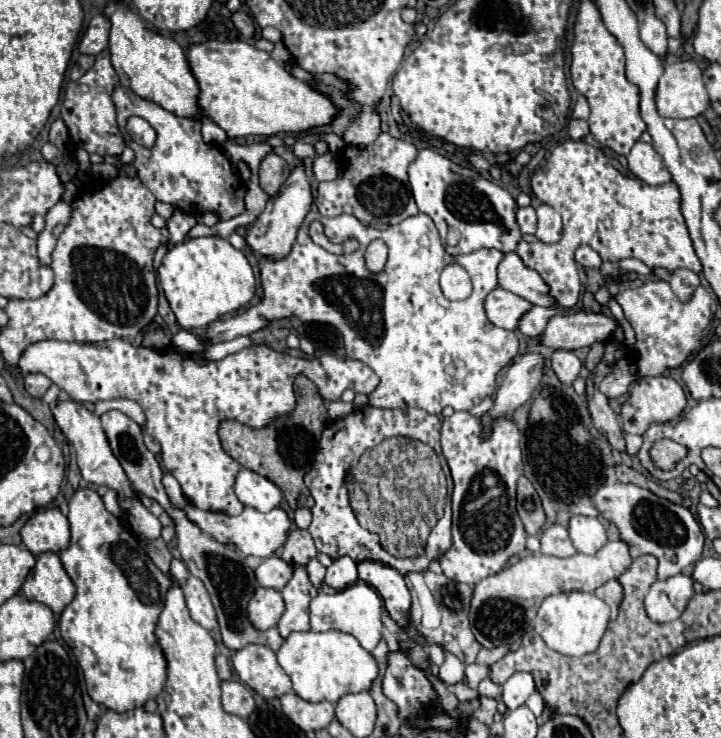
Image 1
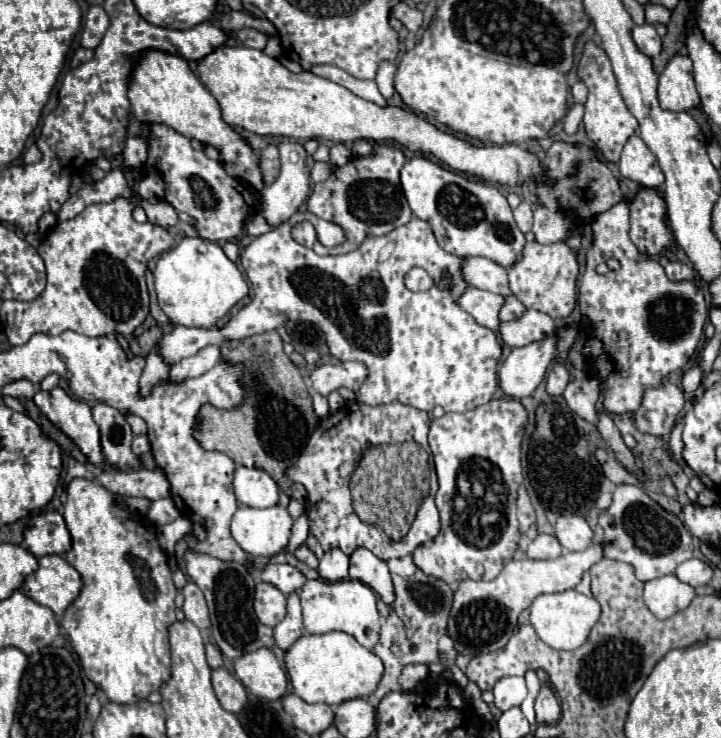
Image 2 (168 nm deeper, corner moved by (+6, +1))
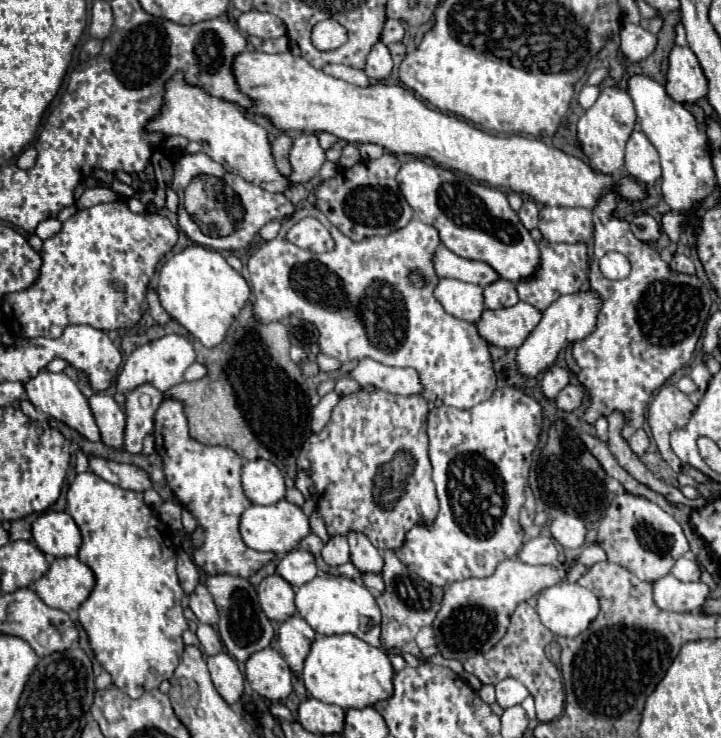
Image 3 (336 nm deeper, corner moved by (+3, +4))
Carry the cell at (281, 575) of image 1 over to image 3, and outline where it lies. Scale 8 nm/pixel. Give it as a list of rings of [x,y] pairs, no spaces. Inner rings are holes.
[[[296,548],[278,560],[276,574],[280,574],[286,582],[290,582],[294,588],[298,588],[298,586],[310,582],[318,574],[316,558],[310,552]]]

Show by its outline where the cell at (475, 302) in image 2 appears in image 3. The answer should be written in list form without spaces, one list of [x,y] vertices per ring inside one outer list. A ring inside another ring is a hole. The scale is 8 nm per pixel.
[[[438,280],[434,296],[448,314],[466,322],[476,322],[484,310],[482,288],[476,284],[464,284],[460,280]]]

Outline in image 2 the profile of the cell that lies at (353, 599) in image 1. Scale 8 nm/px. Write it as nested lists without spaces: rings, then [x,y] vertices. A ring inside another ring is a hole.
[[[321,579],[307,581],[301,589],[301,607],[303,607],[303,625],[307,633],[327,633],[343,631],[353,635],[363,647],[371,649],[379,639],[381,619],[377,611],[375,593],[361,581],[345,579],[337,583],[327,583]]]

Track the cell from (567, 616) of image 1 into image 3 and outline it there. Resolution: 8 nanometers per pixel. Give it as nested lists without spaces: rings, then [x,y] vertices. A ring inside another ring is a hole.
[[[554,584],[538,594],[536,612],[542,624],[566,638],[580,636],[598,616],[598,598],[578,584]]]

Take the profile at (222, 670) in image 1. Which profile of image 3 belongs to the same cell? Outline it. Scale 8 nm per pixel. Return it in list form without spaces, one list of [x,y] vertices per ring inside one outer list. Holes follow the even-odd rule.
[[[198,624],[198,630],[196,630],[196,636],[202,644],[202,650],[206,656],[212,656],[212,654],[218,654],[222,650],[222,642],[220,642],[220,636],[218,632],[208,626],[208,624]]]

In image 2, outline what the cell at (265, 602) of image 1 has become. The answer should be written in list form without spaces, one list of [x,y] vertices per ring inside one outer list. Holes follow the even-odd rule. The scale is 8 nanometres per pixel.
[[[259,583],[255,589],[255,615],[267,627],[275,627],[285,617],[285,601],[287,597],[269,583]]]

